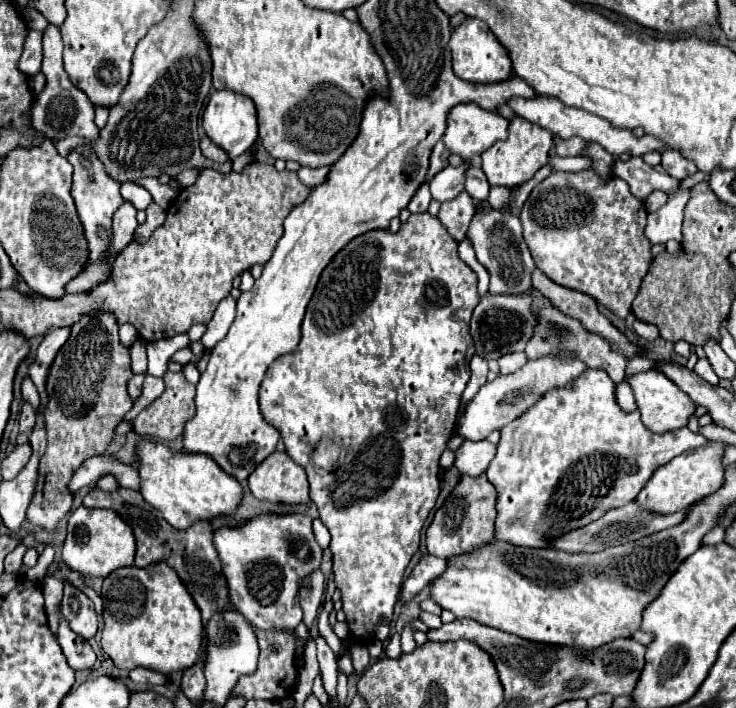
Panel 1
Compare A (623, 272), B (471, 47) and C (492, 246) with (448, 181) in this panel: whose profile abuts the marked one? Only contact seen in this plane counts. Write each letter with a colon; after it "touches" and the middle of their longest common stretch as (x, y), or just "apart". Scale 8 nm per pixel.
A: apart
B: apart
C: apart

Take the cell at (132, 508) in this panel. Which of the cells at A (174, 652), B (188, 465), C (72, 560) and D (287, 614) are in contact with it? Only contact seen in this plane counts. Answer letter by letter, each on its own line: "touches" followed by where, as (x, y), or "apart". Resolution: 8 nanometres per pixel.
A: touches (182, 585)
B: touches (165, 519)
C: touches (123, 520)
D: touches (223, 571)

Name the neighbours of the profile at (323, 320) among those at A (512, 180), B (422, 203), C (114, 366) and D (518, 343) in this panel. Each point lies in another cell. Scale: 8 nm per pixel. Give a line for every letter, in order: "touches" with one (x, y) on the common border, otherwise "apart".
A: apart
B: touches (419, 212)
C: apart
D: touches (469, 326)

